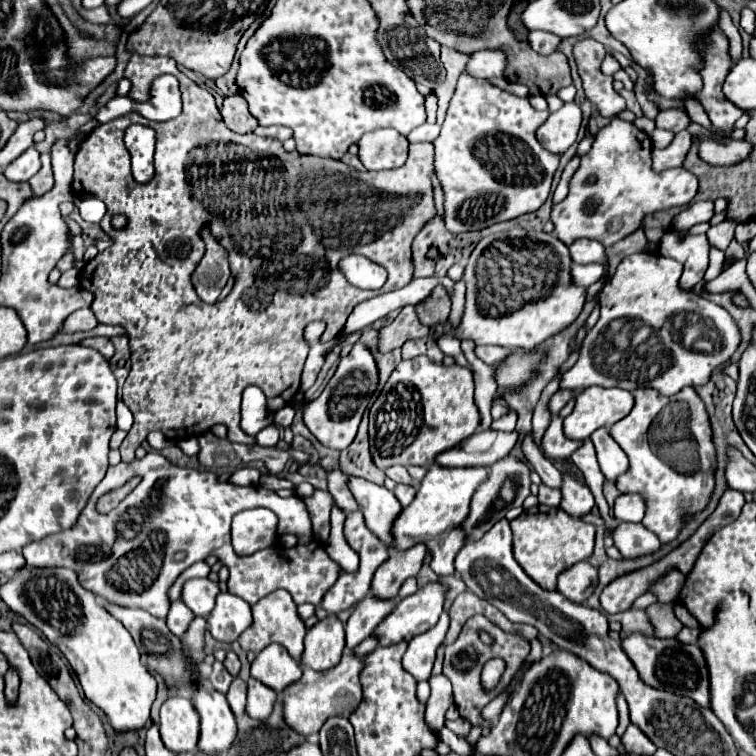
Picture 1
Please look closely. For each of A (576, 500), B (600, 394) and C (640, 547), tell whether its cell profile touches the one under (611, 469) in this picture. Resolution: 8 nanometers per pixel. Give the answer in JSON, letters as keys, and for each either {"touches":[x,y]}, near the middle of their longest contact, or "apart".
{"A":"apart","B":{"touches":[596,429]},"C":"apart"}

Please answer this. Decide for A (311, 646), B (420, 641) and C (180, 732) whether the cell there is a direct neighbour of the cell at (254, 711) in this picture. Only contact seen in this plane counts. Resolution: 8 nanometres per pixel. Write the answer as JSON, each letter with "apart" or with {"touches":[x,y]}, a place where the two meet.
{"A":"apart","B":"apart","C":"apart"}

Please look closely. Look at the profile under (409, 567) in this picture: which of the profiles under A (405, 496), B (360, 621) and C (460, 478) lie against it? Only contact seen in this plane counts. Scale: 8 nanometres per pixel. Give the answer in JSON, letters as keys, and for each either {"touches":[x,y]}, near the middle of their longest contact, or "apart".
{"A":"apart","B":{"touches":[380,599]},"C":{"touches":[412,547]}}

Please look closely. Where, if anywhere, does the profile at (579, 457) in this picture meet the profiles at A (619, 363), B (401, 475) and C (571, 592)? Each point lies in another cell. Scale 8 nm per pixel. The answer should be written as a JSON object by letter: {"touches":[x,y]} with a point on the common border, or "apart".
{"A":"apart","B":"apart","C":"apart"}

